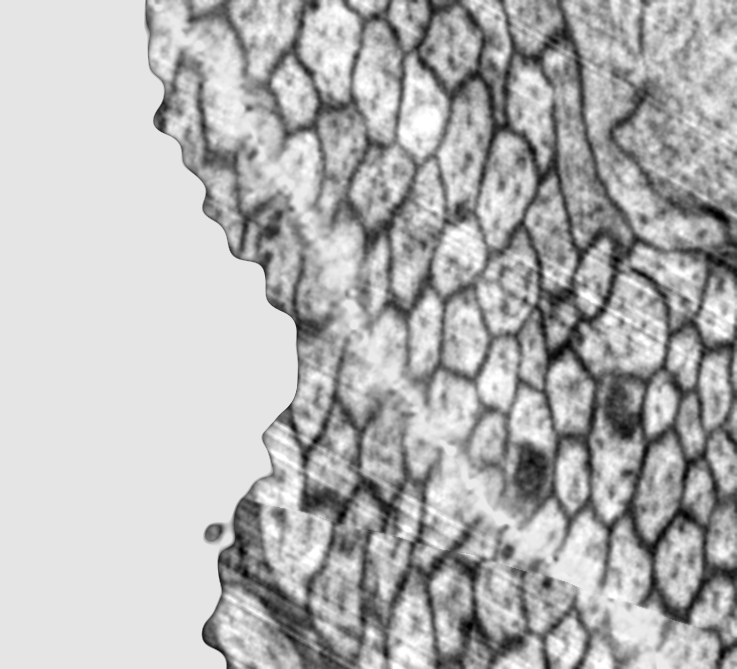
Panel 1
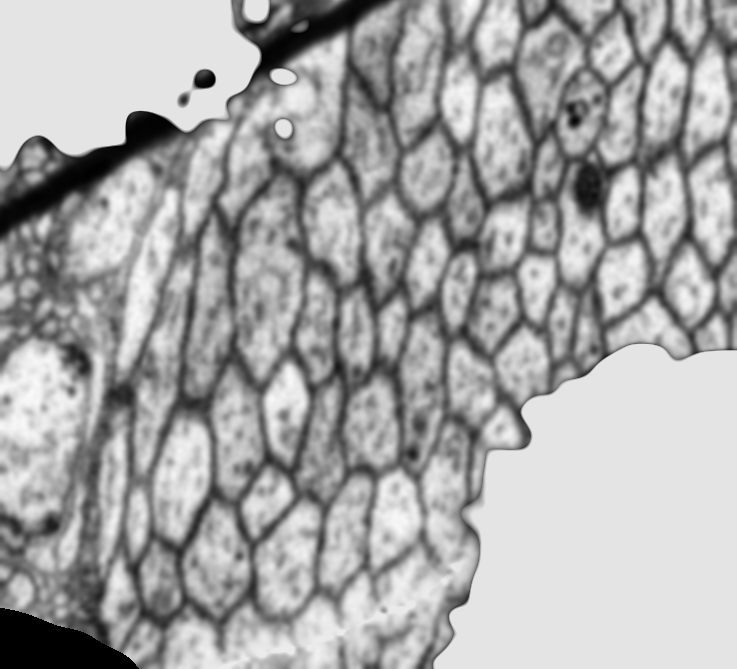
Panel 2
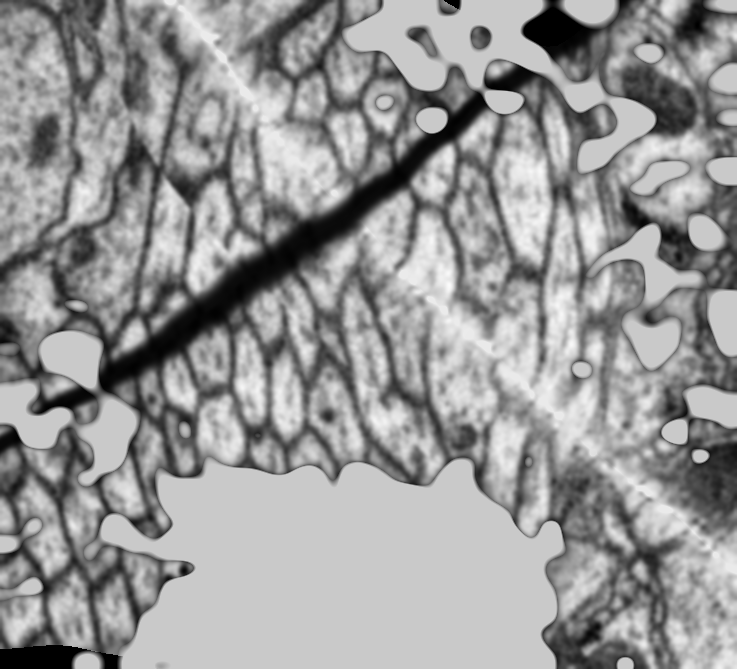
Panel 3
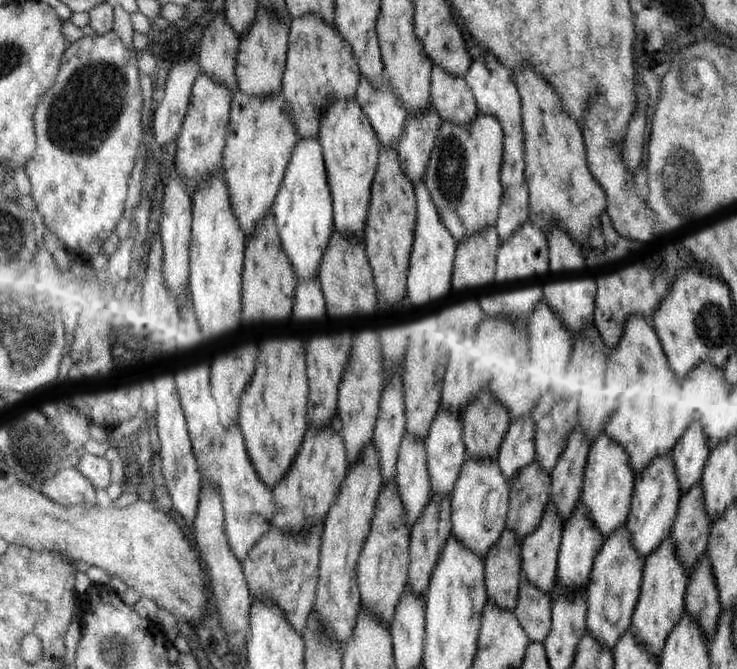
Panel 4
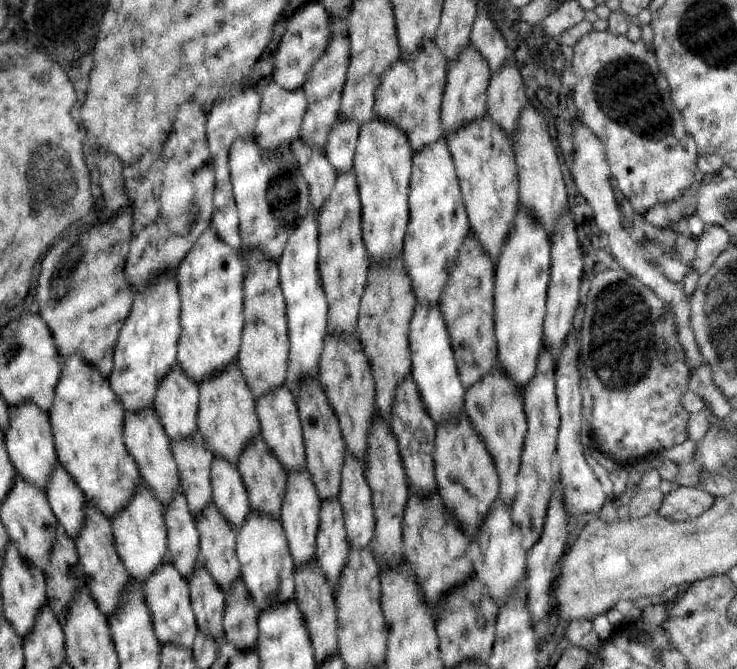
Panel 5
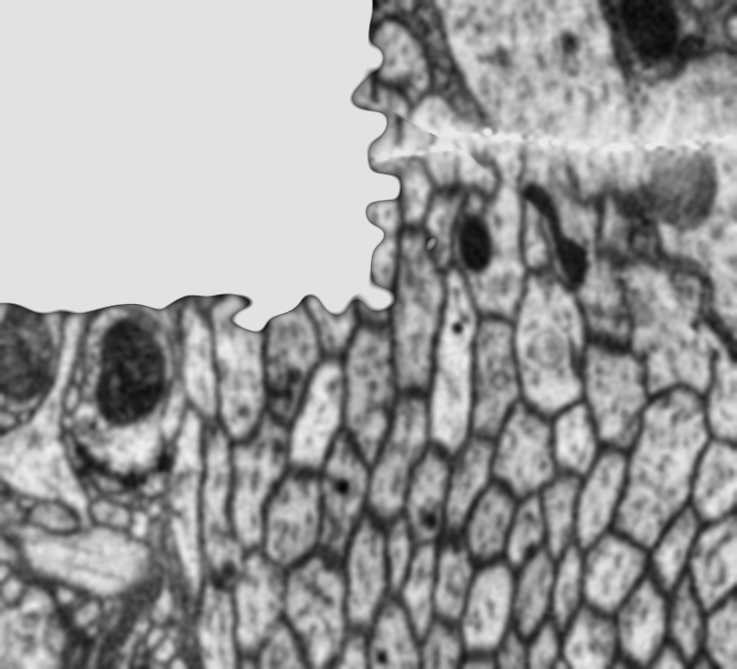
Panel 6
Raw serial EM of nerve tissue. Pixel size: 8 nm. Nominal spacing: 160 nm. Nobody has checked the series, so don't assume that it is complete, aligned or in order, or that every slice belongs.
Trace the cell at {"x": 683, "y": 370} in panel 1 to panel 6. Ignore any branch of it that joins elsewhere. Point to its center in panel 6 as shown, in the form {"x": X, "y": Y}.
{"x": 669, "y": 560}

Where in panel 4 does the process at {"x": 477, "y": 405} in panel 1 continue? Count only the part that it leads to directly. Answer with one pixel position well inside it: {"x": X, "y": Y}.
{"x": 480, "y": 512}

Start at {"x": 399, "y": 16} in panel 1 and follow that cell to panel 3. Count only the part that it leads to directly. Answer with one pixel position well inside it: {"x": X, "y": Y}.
{"x": 348, "y": 131}

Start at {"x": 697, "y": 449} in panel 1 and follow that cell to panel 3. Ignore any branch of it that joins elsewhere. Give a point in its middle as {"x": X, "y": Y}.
{"x": 5, "y": 464}

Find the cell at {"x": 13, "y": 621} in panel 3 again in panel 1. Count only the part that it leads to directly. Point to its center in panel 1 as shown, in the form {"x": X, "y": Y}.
{"x": 680, "y": 556}

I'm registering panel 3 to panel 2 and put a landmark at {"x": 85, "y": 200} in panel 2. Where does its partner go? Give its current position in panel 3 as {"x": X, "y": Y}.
{"x": 670, "y": 378}

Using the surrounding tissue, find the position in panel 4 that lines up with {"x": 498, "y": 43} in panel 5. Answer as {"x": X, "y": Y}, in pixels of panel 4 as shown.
{"x": 232, "y": 51}

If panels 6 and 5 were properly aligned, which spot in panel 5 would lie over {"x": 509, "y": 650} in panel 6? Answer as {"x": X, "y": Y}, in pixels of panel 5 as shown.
{"x": 248, "y": 641}

